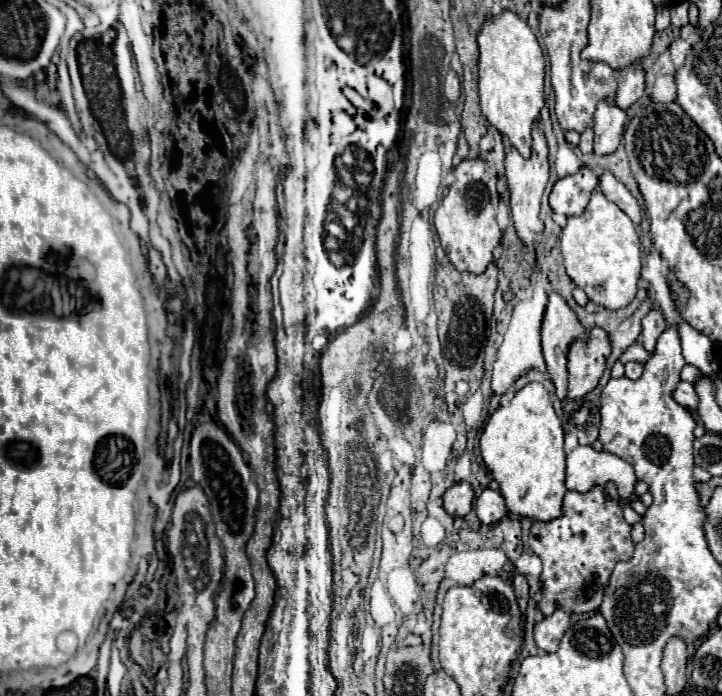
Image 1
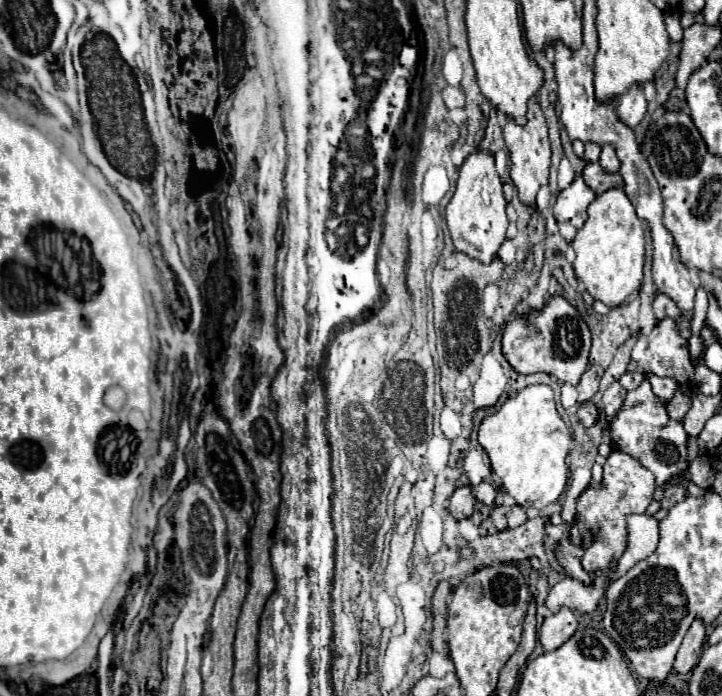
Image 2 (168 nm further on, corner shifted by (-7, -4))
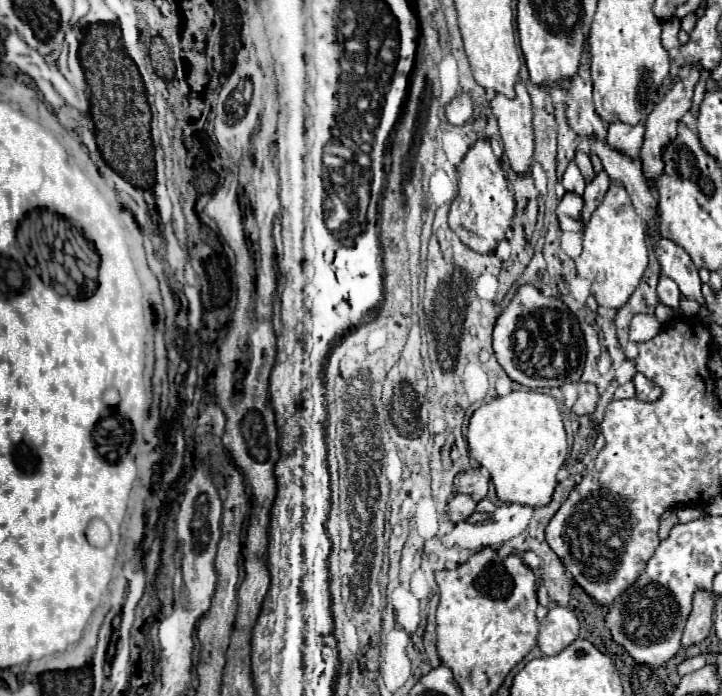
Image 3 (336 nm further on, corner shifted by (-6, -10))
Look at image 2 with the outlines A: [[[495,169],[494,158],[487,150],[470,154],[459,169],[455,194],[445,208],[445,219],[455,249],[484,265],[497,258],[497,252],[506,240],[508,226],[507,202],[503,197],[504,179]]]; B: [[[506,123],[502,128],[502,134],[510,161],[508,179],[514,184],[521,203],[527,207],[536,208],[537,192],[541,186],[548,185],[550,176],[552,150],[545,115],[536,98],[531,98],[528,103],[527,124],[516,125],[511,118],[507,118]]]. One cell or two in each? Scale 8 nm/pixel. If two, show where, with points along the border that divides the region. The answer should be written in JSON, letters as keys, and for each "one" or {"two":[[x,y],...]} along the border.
{"A":"one","B":"one"}

